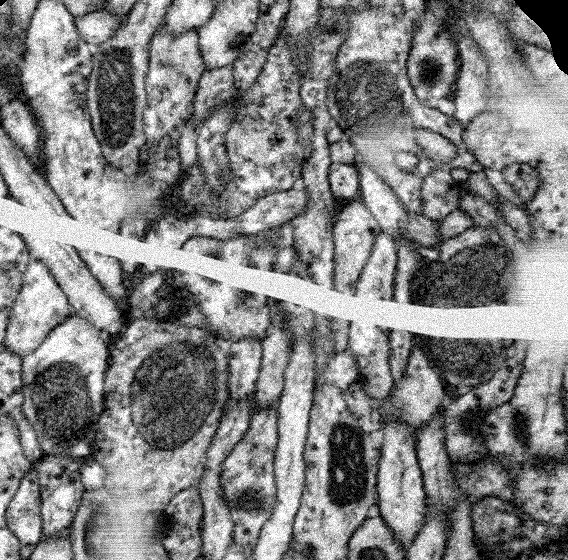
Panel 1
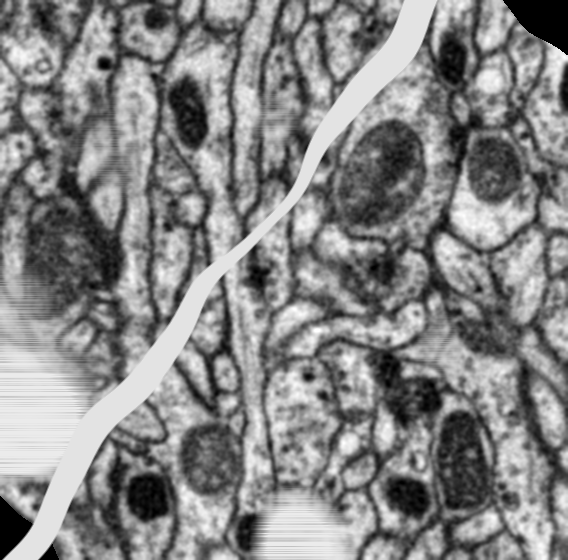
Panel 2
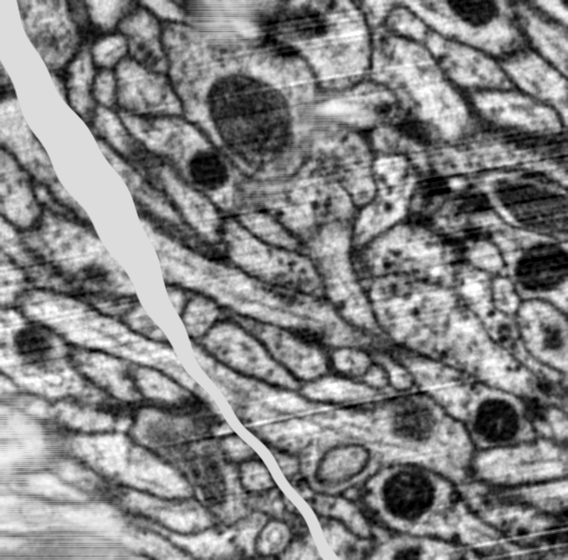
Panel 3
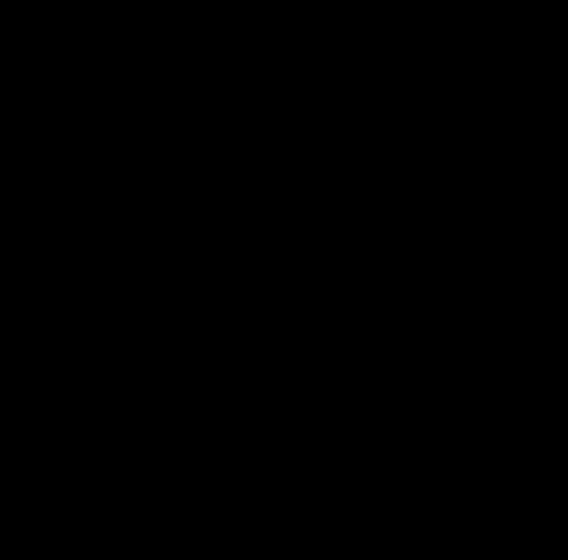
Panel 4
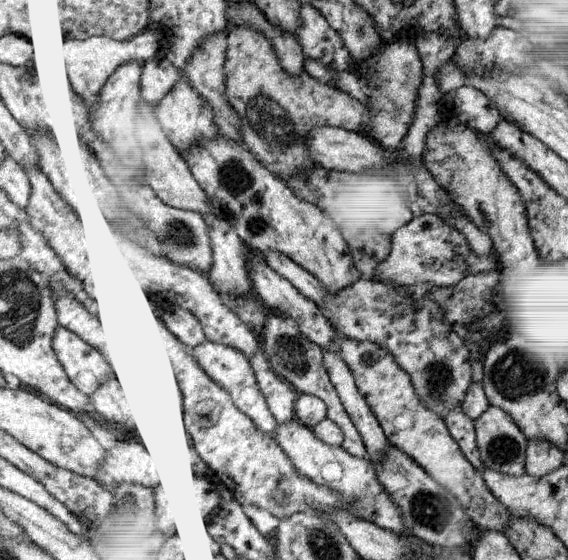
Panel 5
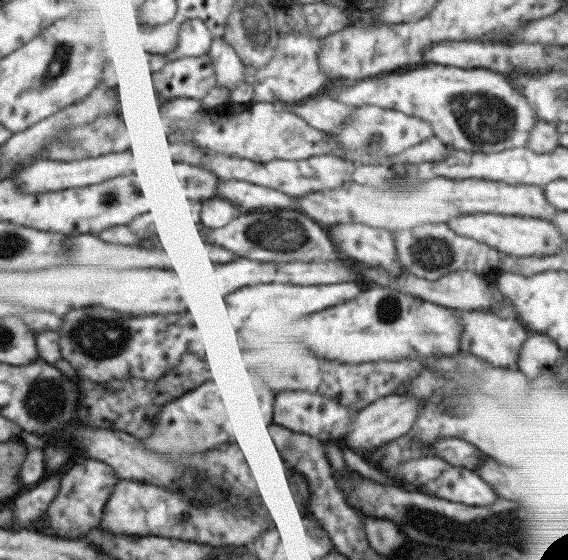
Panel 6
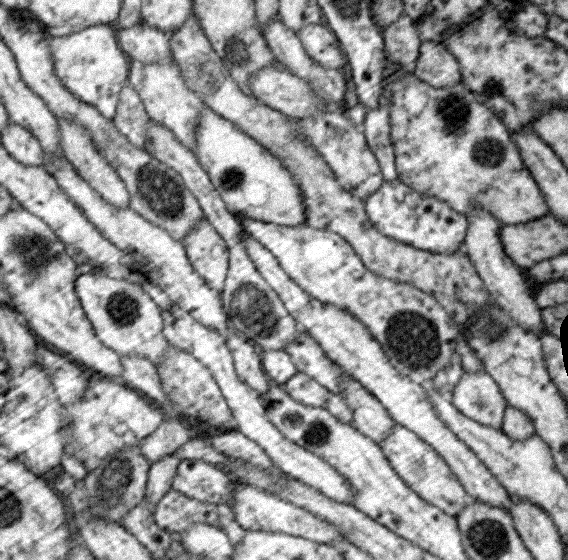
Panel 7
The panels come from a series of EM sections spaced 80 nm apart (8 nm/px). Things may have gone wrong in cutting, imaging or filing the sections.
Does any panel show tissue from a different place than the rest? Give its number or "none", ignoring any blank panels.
none

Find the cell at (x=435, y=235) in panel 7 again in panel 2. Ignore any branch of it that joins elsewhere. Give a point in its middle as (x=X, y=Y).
(x=383, y=333)

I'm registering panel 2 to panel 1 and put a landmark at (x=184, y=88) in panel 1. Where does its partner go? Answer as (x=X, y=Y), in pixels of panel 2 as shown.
(x=389, y=466)

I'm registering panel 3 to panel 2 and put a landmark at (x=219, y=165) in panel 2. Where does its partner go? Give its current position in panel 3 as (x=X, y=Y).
(x=179, y=257)

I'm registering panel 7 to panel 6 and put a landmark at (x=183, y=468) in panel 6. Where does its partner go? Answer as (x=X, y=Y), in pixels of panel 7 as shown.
(x=454, y=190)

